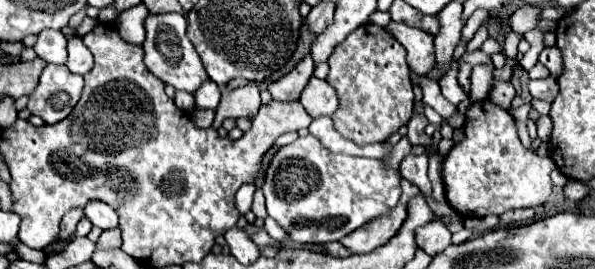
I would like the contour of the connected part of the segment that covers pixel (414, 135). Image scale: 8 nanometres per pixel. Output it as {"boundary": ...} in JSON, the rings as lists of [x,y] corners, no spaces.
{"boundary":[[[416,101],[414,103],[414,115],[408,123],[408,139],[412,145],[426,145],[426,151],[430,153],[430,143],[432,139],[424,133],[424,127],[428,125],[428,119],[424,115],[424,103],[422,101]]]}

